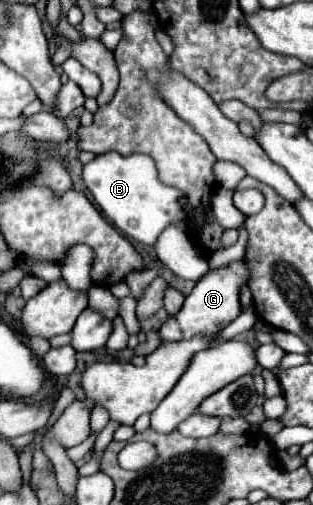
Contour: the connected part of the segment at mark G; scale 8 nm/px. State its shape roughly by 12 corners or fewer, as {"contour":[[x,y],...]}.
{"contour":[[244,261],[206,273],[160,341],[214,337],[242,313]]}

